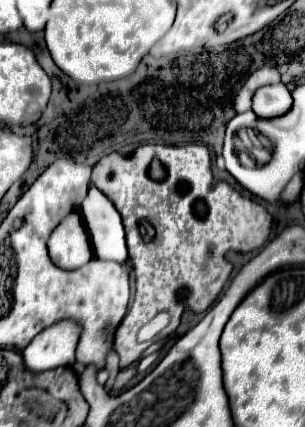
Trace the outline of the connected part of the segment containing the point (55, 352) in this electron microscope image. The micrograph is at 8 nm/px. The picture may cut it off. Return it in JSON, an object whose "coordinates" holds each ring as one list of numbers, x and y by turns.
{"coordinates":[[59,321,39,333,25,349,23,359,31,371,47,371,61,365,75,363,75,347,81,329,77,329,71,321]]}

